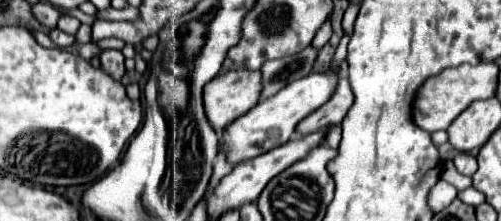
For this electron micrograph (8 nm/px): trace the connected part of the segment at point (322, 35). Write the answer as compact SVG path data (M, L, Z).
M330 21L316 33L316 37L312 39L312 47L314 49L320 49L320 47L324 47L326 43L328 43L328 39L330 39L330 35L332 35L332 29L330 29Z

